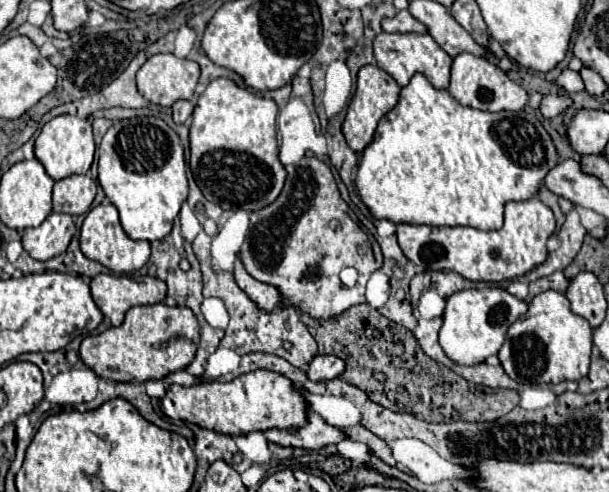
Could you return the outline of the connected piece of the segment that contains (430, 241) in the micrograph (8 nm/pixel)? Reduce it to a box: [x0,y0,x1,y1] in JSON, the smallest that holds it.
[397,197,555,283]

